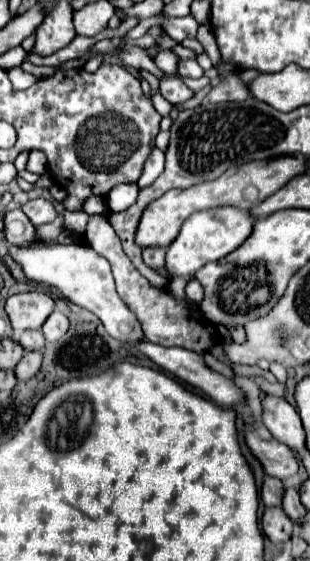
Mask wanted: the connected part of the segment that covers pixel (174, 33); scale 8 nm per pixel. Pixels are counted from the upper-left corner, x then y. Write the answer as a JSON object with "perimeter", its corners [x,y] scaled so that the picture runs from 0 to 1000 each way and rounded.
{"perimeter":[[[529,29],[516,46],[568,75],[587,75],[600,64],[626,68],[632,53],[639,53],[639,43],[619,29],[600,29],[600,32],[542,32],[542,29]]]}

